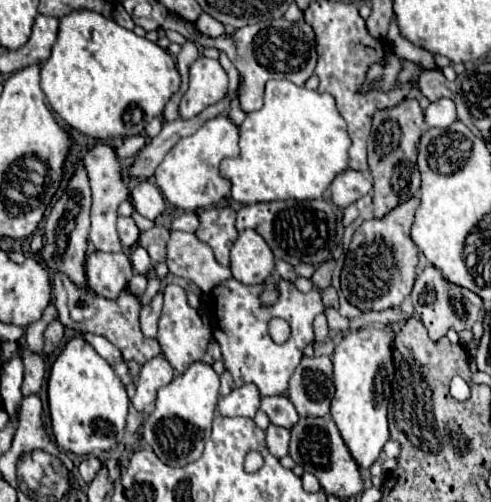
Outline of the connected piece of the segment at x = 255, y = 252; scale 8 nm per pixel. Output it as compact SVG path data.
M252 229L240 233L232 247L232 277L244 285L256 285L272 275L272 269L274 255L264 239Z

